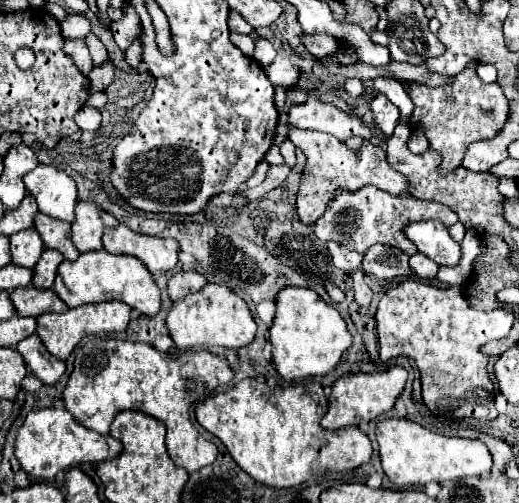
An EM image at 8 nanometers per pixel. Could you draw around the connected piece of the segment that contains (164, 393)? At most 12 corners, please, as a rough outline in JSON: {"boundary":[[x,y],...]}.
{"boundary":[[86,337],[62,401],[102,435],[126,409],[164,421],[194,473],[218,449],[190,423],[234,373],[208,351],[182,365],[148,343]]}

